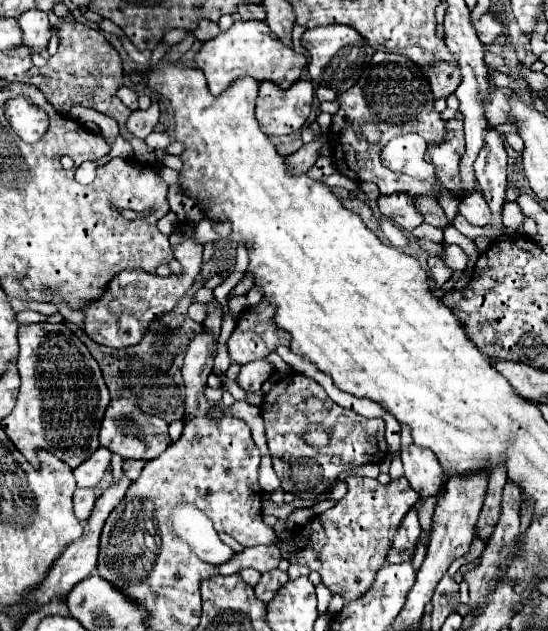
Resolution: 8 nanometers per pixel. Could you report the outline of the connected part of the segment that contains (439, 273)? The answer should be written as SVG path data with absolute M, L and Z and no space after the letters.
M431 255L431 259L429 259L429 271L431 271L431 279L433 279L435 285L443 285L451 277L451 271L443 265L443 261L437 255Z

